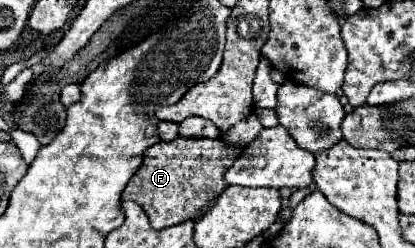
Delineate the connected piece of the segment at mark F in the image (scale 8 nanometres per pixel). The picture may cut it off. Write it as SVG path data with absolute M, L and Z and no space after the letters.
M178 136L172 142L158 142L144 152L140 168L122 192L122 200L140 204L156 230L194 220L200 208L226 188L224 172L234 164L234 160L228 158L230 152L232 150L220 146L220 140L210 138Z

